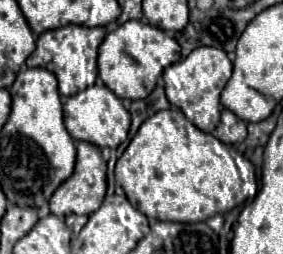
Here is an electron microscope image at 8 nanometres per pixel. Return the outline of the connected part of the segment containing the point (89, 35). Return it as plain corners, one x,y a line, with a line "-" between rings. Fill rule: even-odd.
63,26
57,30
47,30
37,38
37,48
25,62
29,68
47,68
57,76
59,94
71,96
79,90
93,86
97,78
97,48
105,38
105,28
87,26

